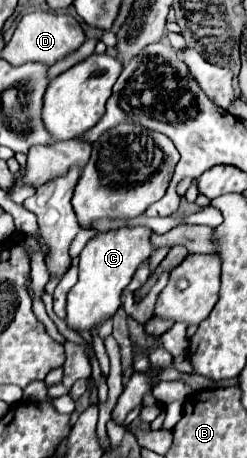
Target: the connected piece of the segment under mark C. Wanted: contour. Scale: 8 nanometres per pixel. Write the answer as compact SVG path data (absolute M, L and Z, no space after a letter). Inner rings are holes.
M125 226L119 230L103 232L83 248L79 260L79 282L67 294L65 320L71 330L91 332L93 328L101 326L105 320L111 320L117 314L123 290L131 282L139 264L151 256L149 234L151 230L145 226L135 226L135 228Z

